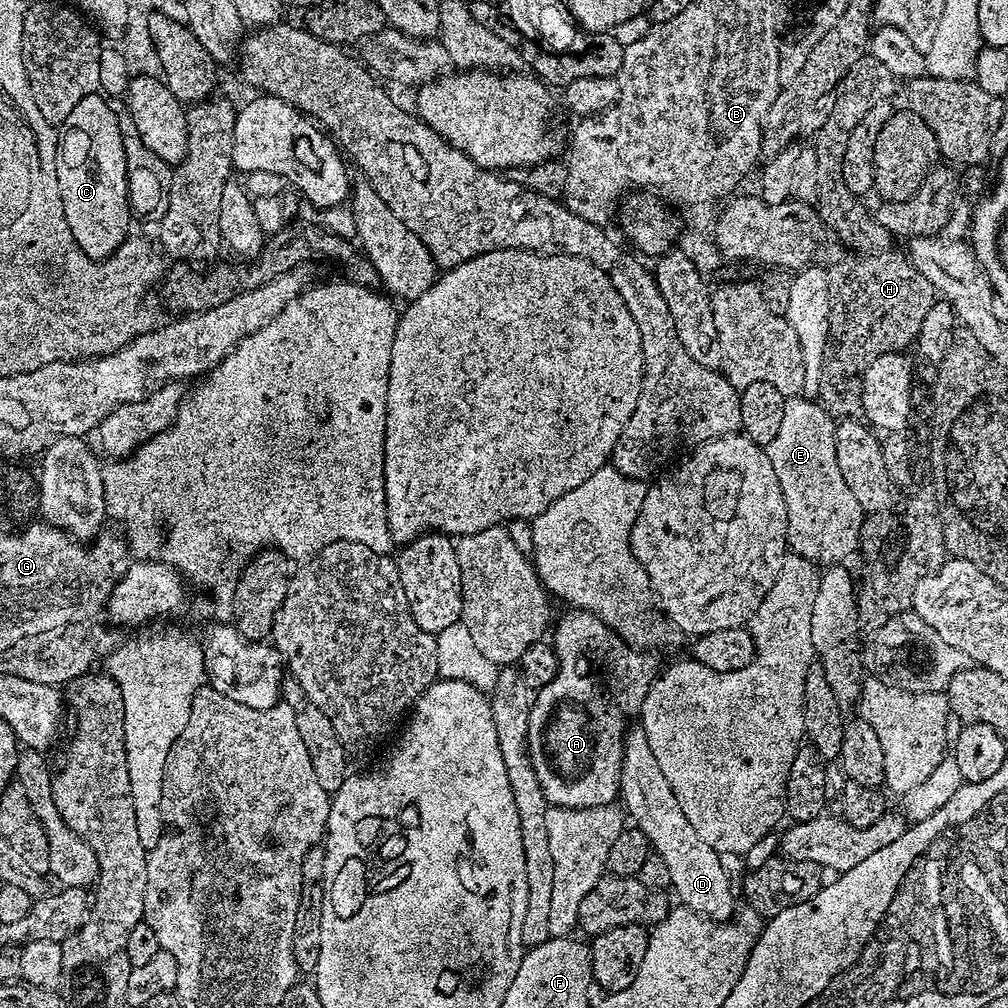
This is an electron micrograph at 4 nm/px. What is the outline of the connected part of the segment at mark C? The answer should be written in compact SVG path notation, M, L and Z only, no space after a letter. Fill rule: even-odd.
M103 95L83 96L70 110L64 123L58 128L58 151L56 153L56 169L58 170L58 186L62 194L62 210L66 214L66 222L72 231L72 237L91 260L104 261L111 256L129 235L128 220L128 182L124 179L124 147L122 134L118 126L118 118L114 114L113 105Z

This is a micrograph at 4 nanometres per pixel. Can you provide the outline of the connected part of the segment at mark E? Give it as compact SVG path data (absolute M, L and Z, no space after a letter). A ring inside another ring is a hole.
M803 395L785 399L778 434L774 434L774 438L766 445L770 466L774 466L774 474L778 476L786 502L789 549L812 560L808 562L816 562L816 559L823 554L824 548L832 548L835 544L838 551L852 553L855 553L860 545L858 526L862 514L859 511L858 498L854 498L850 486L846 486L846 478L842 478L842 470L838 470L836 420L830 413L832 412L822 403L812 398L805 398Z

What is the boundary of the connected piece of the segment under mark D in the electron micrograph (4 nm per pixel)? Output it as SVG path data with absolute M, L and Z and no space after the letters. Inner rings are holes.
M640 726L634 727L624 738L624 757L620 767L619 799L624 799L623 807L631 823L639 828L648 839L654 856L664 863L668 871L668 880L676 891L681 905L697 912L705 920L728 922L733 919L732 884L728 881L728 872L720 853L702 842L694 827L683 813L674 790L658 768L654 753L650 750L646 734Z

